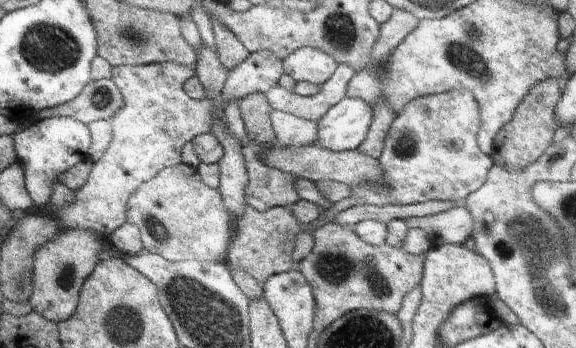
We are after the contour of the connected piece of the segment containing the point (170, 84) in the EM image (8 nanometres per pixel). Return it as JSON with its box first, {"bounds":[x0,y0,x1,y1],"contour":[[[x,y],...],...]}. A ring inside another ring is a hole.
{"bounds":[30,62,216,239],"contour":[[[172,62],[164,64],[150,64],[146,66],[121,65],[112,68],[112,81],[120,90],[124,105],[108,122],[112,130],[112,141],[104,156],[93,162],[92,169],[86,184],[78,190],[74,190],[75,201],[66,207],[54,204],[42,204],[30,211],[40,211],[50,218],[54,218],[64,230],[89,229],[102,239],[115,232],[126,223],[126,202],[130,194],[140,186],[142,182],[148,182],[154,178],[160,170],[182,163],[181,153],[186,142],[194,140],[200,134],[210,133],[216,116],[216,106],[210,98],[194,100],[184,92],[184,84],[188,78],[195,75],[195,70],[178,66]]]}

